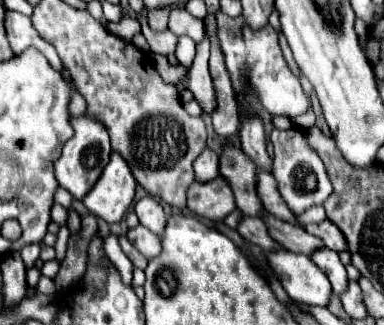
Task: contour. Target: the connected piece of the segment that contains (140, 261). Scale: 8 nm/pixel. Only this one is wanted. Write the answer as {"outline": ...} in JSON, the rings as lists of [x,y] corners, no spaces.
{"outline":[[[122,235],[122,237],[118,237],[118,241],[120,241],[120,247],[122,247],[122,251],[128,255],[128,259],[134,263],[134,267],[138,267],[138,269],[146,269],[146,265],[148,265],[148,259],[138,251],[138,249],[134,249],[132,245],[130,245],[130,241]]]}

